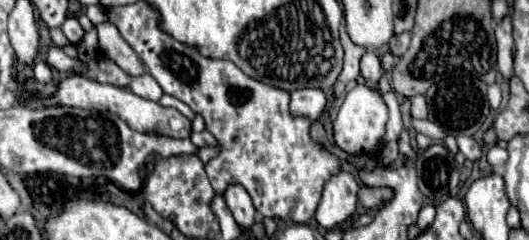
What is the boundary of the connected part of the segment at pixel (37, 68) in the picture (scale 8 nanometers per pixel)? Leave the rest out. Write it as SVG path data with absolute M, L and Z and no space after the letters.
M37 61L33 65L33 73L35 73L35 77L37 77L41 83L51 81L51 69L49 69L49 65L45 62Z

